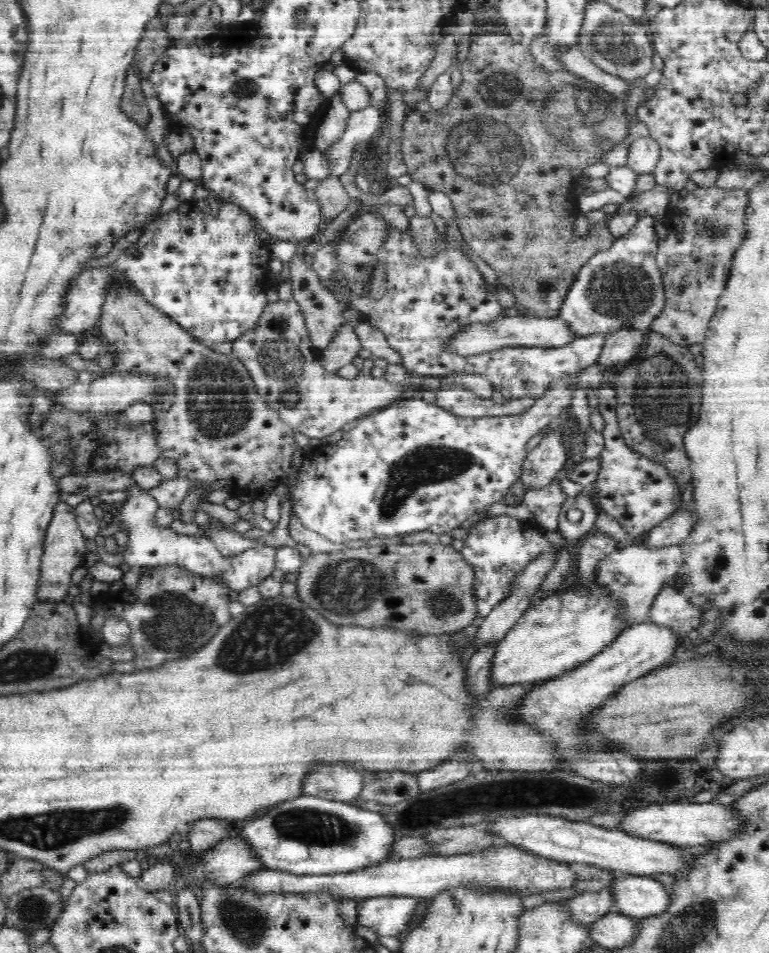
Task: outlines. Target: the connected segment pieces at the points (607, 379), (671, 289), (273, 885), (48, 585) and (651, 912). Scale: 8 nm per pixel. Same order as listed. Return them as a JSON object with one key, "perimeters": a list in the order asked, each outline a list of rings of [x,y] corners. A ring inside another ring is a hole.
{"perimeters":[[[[606,373],[596,390],[599,412],[605,420],[602,432],[605,448],[601,453],[601,466],[595,481],[594,496],[600,510],[612,516],[626,530],[628,537],[638,540],[640,535],[648,533],[652,528],[658,527],[658,524],[673,516],[670,512],[674,512],[676,508],[680,509],[683,500],[677,478],[666,469],[665,465],[635,452],[626,444],[616,420],[616,387],[613,384],[613,378],[614,376]],[[668,504],[672,504],[670,510],[668,510]]],[[[699,186],[678,199],[661,217],[669,232],[659,241],[655,259],[665,285],[666,304],[654,320],[652,331],[678,346],[705,342],[710,319],[726,290],[730,264],[746,236],[748,206],[748,192],[742,189]]],[[[519,845],[490,846],[482,851],[469,853],[454,853],[453,855],[424,855],[412,859],[391,859],[390,864],[382,863],[382,868],[370,868],[370,872],[354,872],[354,876],[322,876],[322,875],[296,875],[270,870],[258,871],[252,876],[246,876],[238,885],[244,885],[246,889],[255,893],[301,893],[326,891],[336,893],[337,896],[355,899],[358,897],[378,896],[411,896],[432,899],[436,895],[444,894],[445,891],[456,890],[461,886],[463,890],[474,890],[475,894],[536,894],[536,892],[552,892],[562,888],[572,888],[576,882],[576,872],[570,868],[568,863],[562,861],[548,860],[548,857],[534,856],[534,853],[526,852]]],[[[62,502],[54,509],[53,520],[44,538],[37,596],[39,601],[62,603],[69,596],[72,572],[84,562],[84,554],[87,553],[86,539],[79,530],[73,506]]],[[[618,874],[608,887],[614,895],[614,904],[610,906],[614,914],[648,918],[666,912],[670,906],[670,892],[654,877]]]]}

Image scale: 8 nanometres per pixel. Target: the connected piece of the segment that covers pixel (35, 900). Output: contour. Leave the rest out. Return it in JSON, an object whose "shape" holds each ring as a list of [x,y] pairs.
{"shape":[[[53,886],[28,887],[5,899],[3,924],[35,934],[40,928],[54,926],[64,910],[64,900]]]}

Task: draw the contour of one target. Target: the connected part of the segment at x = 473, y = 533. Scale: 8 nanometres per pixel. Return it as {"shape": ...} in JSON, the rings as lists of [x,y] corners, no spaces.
{"shape":[[[503,515],[488,516],[468,530],[468,536],[464,540],[461,553],[463,554],[463,559],[475,572],[474,595],[478,615],[485,618],[496,605],[502,604],[510,596],[515,576],[522,572],[522,569],[529,562],[537,559],[540,555],[546,554],[551,549],[552,544],[544,537],[544,533],[545,530],[540,528],[536,523],[525,522]]]}

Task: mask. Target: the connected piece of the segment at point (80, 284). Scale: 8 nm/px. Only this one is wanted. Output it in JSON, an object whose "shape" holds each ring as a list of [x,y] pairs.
{"shape":[[[218,198],[191,199],[185,201],[183,204],[177,206],[177,208],[172,209],[168,213],[164,213],[158,220],[152,221],[150,228],[146,228],[146,232],[143,232],[138,237],[138,242],[130,247],[130,253],[124,252],[113,264],[107,267],[93,268],[89,271],[81,272],[81,274],[77,276],[76,282],[74,282],[68,290],[68,306],[65,307],[64,318],[60,320],[60,332],[78,335],[95,331],[101,322],[105,295],[108,294],[114,286],[128,286],[131,287],[131,290],[138,291],[152,307],[158,308],[164,315],[168,315],[174,322],[177,322],[182,328],[192,333],[202,344],[213,347],[222,342],[234,342],[234,340],[240,339],[246,332],[257,326],[258,320],[264,314],[265,308],[267,307],[266,302],[268,302],[268,300],[266,300],[266,290],[268,290],[268,288],[273,289],[270,282],[271,271],[270,268],[268,268],[268,262],[270,262],[272,254],[270,254],[271,248],[266,246],[267,243],[268,242],[262,242],[262,238],[258,236],[258,221],[256,217],[254,217],[252,213],[248,214],[248,210],[243,209],[241,205],[236,206],[236,204],[230,204],[230,202],[222,202],[222,200],[218,200]]]}

